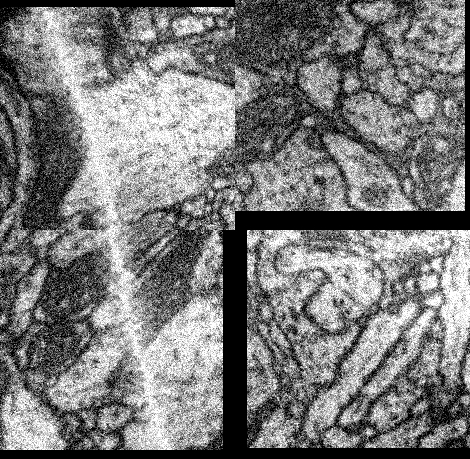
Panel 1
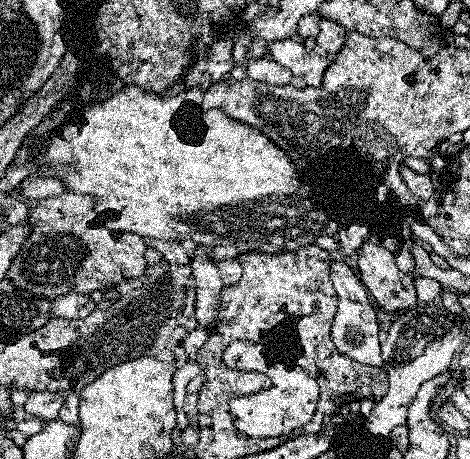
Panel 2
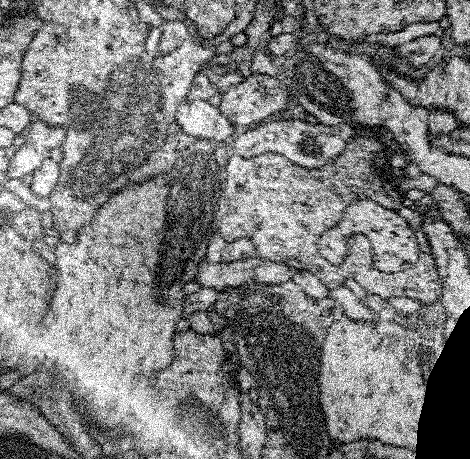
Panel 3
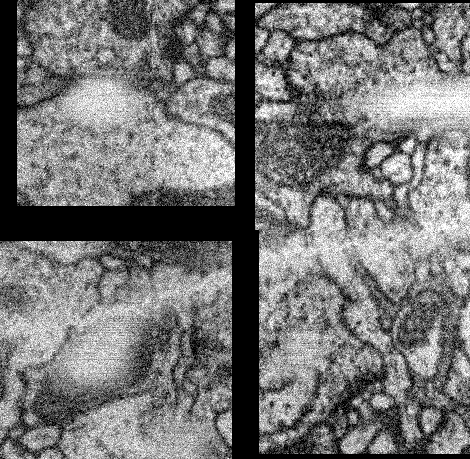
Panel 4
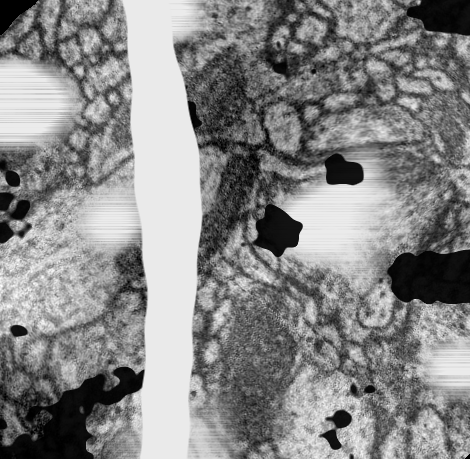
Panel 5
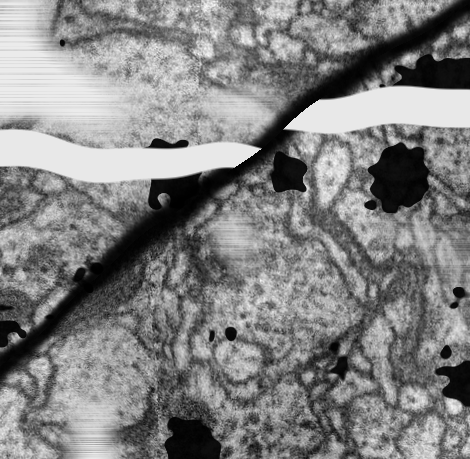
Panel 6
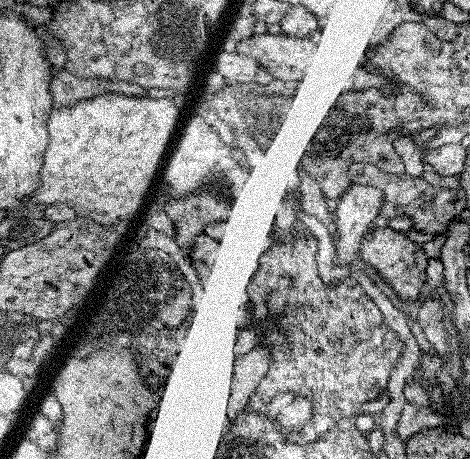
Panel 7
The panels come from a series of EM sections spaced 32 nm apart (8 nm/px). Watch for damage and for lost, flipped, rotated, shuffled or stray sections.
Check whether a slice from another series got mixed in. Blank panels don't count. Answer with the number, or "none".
none

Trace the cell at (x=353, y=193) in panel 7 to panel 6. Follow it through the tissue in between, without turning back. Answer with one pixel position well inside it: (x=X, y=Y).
(x=333, y=167)

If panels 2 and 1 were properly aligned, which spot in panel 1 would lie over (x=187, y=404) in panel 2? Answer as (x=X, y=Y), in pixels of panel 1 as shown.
(x=270, y=329)

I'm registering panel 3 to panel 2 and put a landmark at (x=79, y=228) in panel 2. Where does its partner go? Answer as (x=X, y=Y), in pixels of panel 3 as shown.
(x=168, y=394)

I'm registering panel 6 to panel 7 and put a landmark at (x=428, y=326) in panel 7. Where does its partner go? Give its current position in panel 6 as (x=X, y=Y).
(x=390, y=297)

